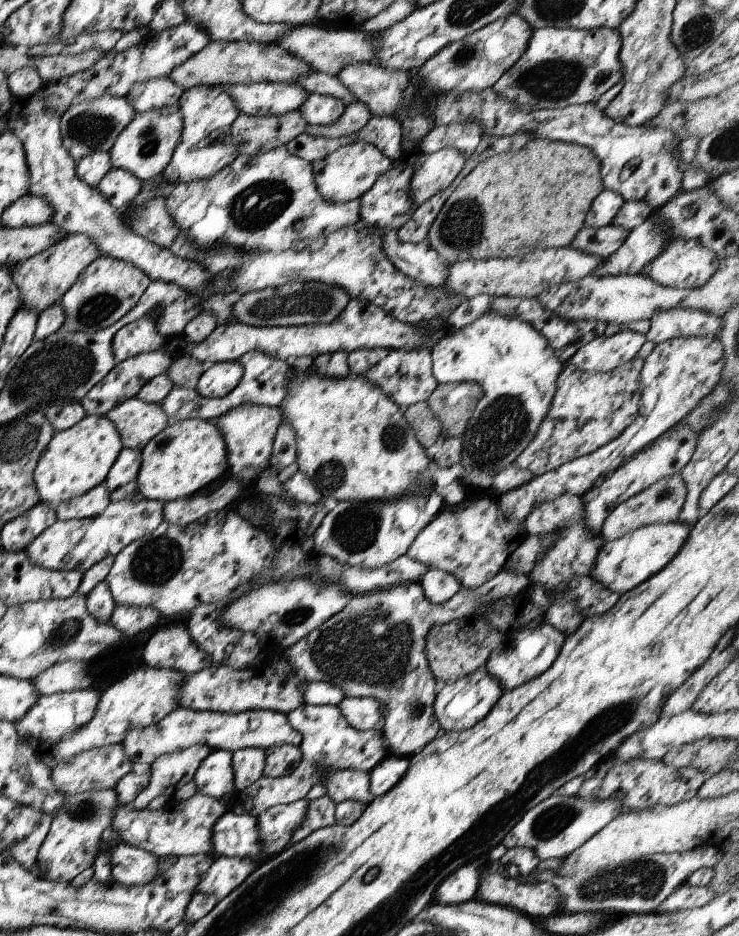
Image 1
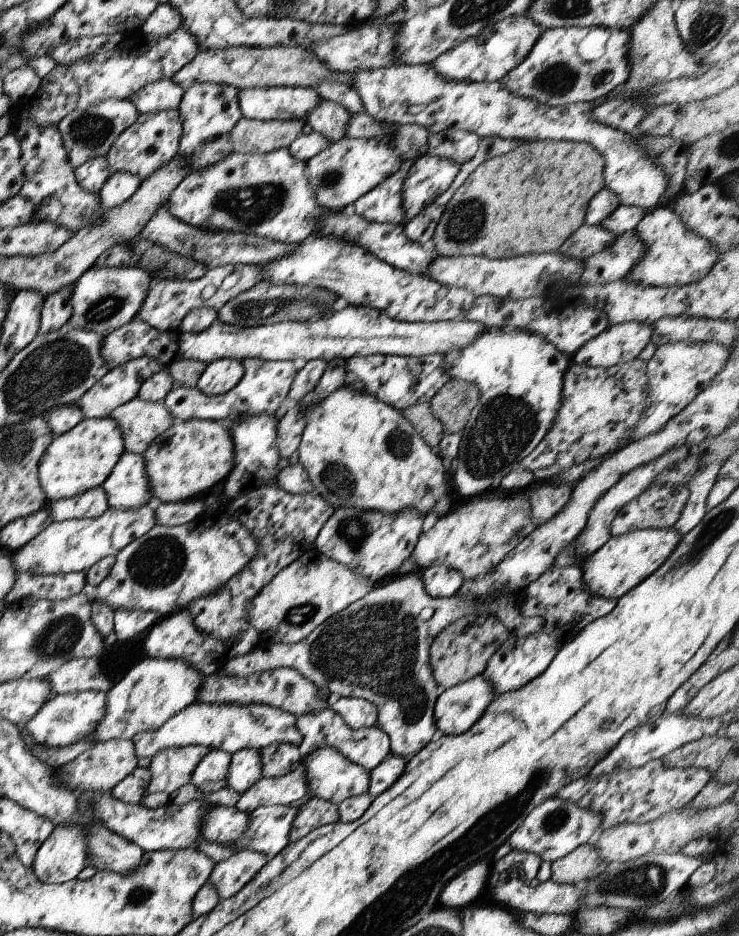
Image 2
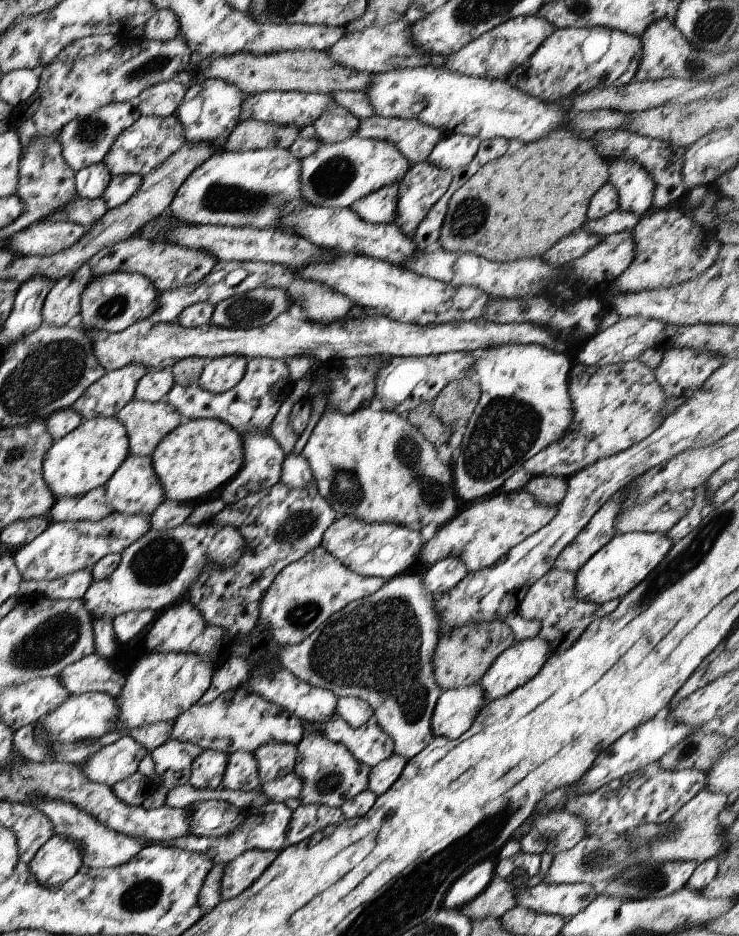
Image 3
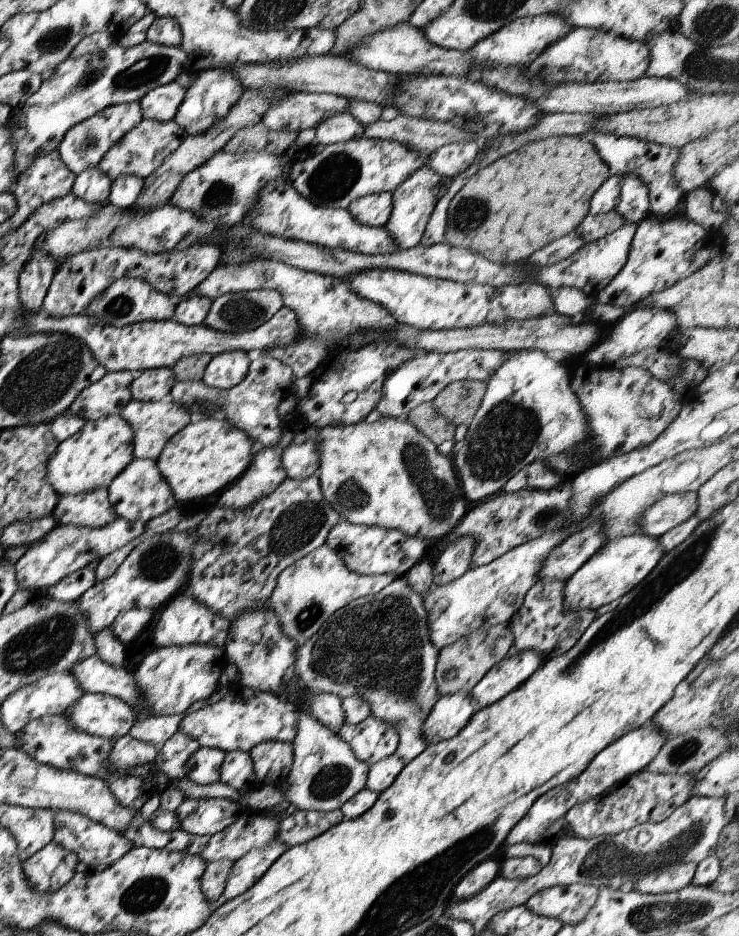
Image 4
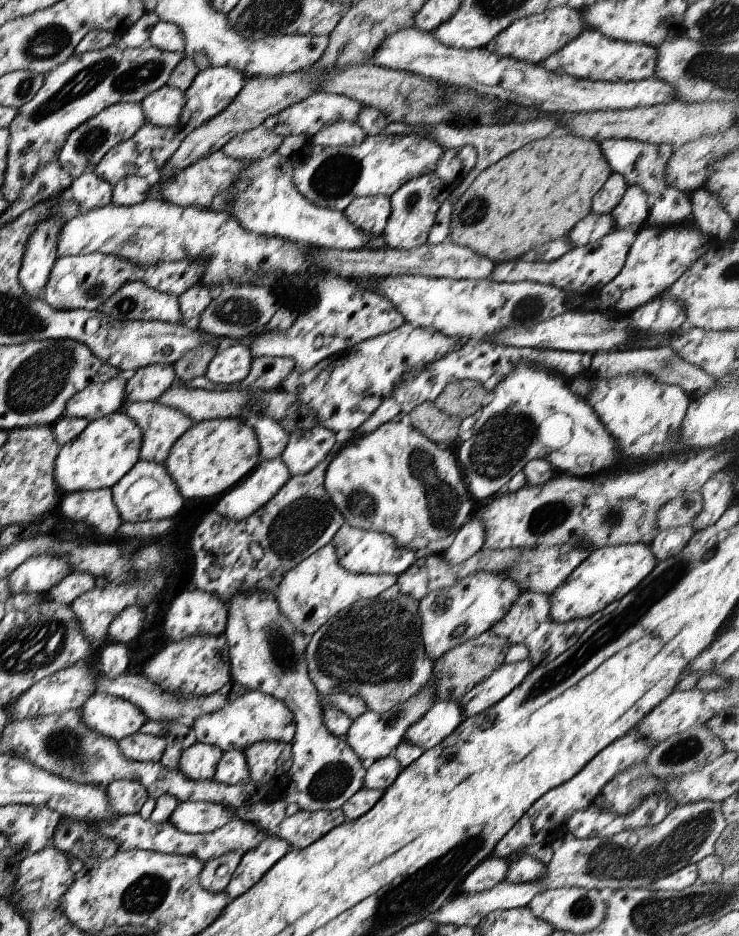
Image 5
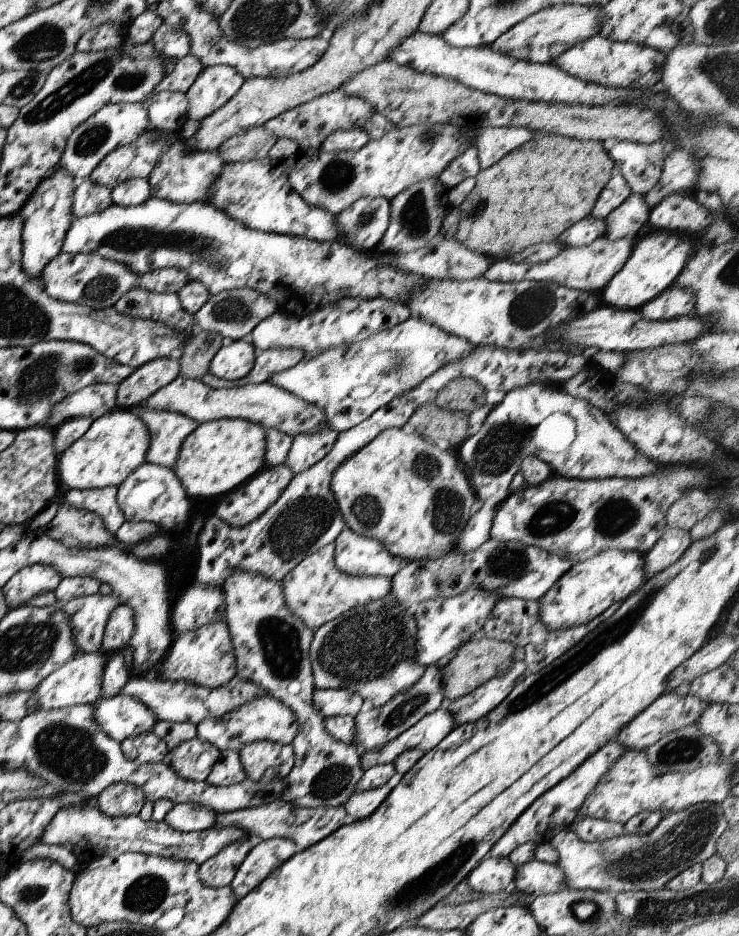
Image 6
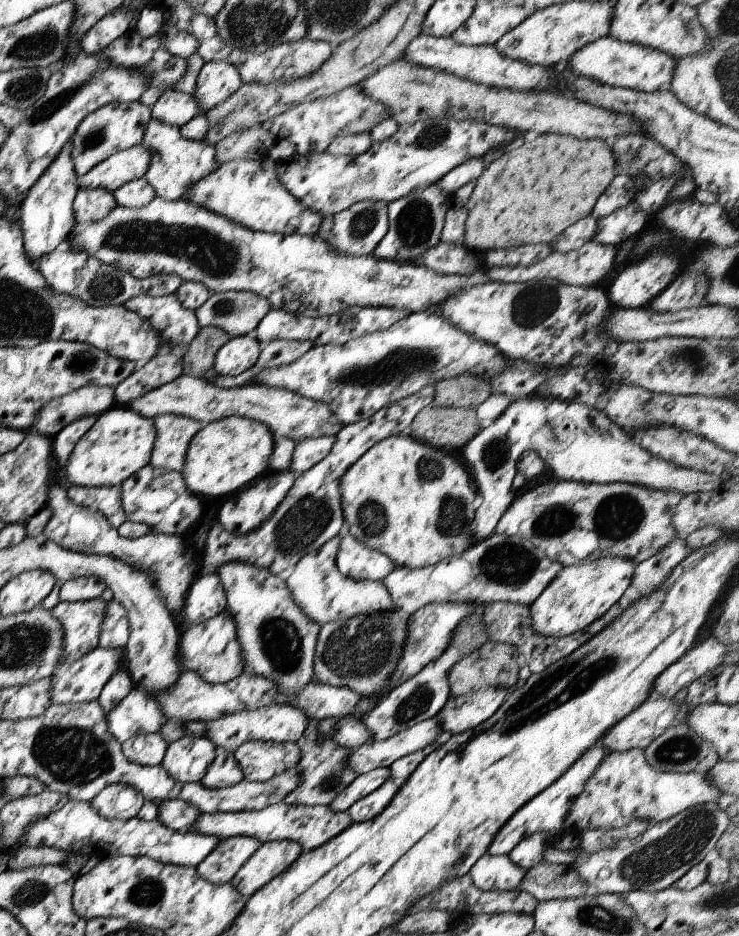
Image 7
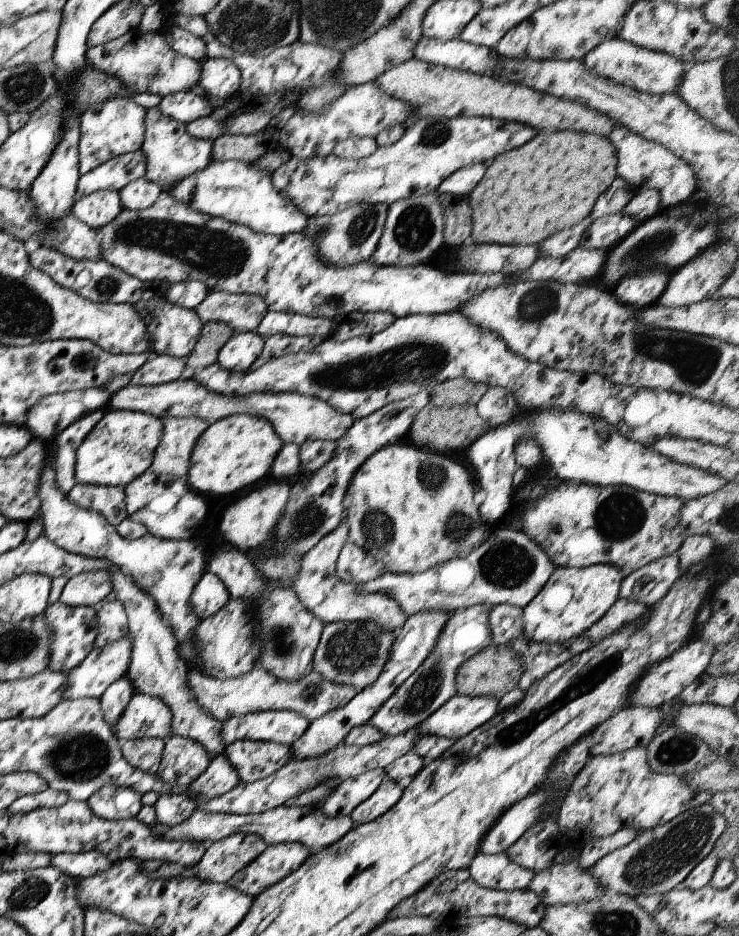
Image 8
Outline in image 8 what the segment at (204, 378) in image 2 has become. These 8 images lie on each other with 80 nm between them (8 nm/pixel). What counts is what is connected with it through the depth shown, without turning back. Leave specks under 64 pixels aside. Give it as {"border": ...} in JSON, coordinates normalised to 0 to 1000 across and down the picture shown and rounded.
{"border":[[[345,355],[315,356],[299,370],[292,389],[307,397],[333,397],[355,376],[357,363]]]}

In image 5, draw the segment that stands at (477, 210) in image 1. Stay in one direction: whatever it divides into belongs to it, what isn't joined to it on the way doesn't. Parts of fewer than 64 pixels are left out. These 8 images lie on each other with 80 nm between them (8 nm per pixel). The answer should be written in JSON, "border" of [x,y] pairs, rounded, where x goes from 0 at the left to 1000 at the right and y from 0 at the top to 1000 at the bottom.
{"border":[[[755,141],[696,160],[656,182],[648,183],[627,208],[612,218],[606,256],[658,274],[667,282],[705,276],[709,269],[748,254],[765,252],[775,239],[798,226],[801,209],[828,185],[809,152]]]}

